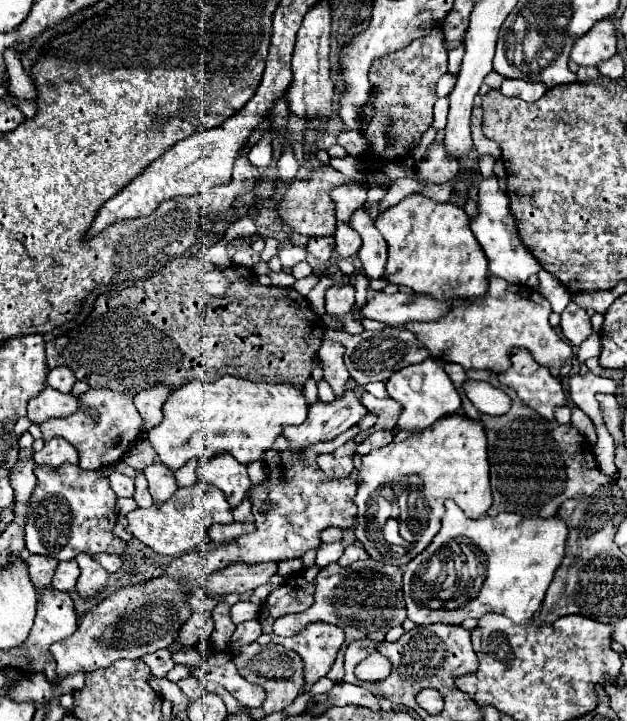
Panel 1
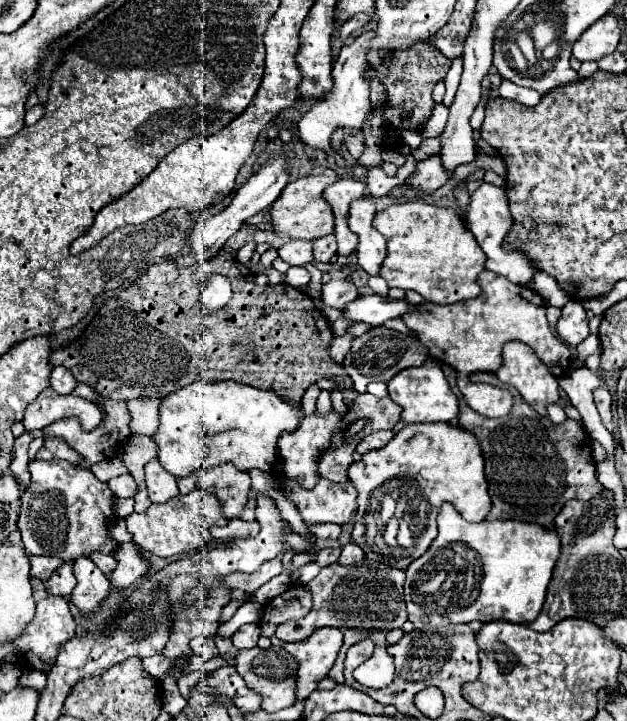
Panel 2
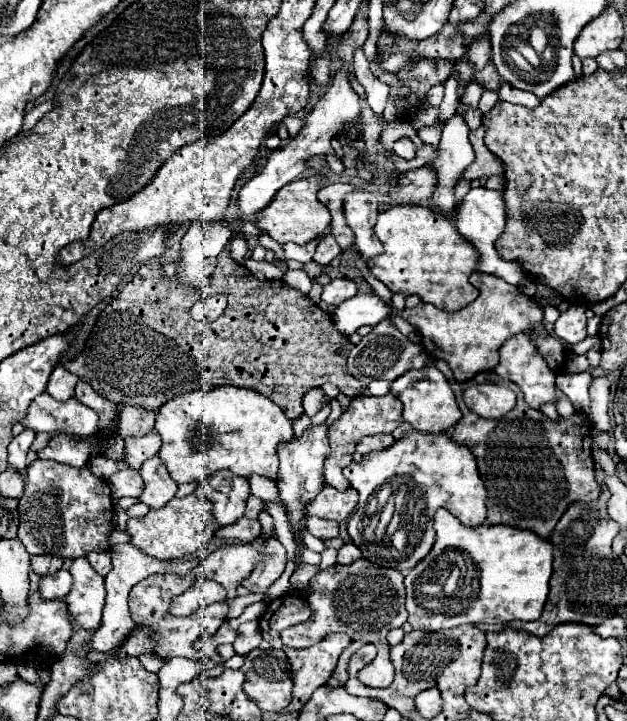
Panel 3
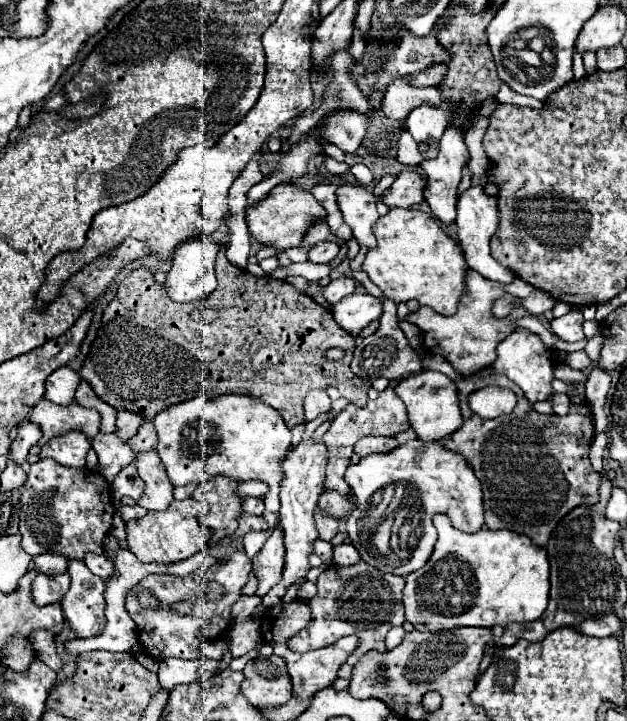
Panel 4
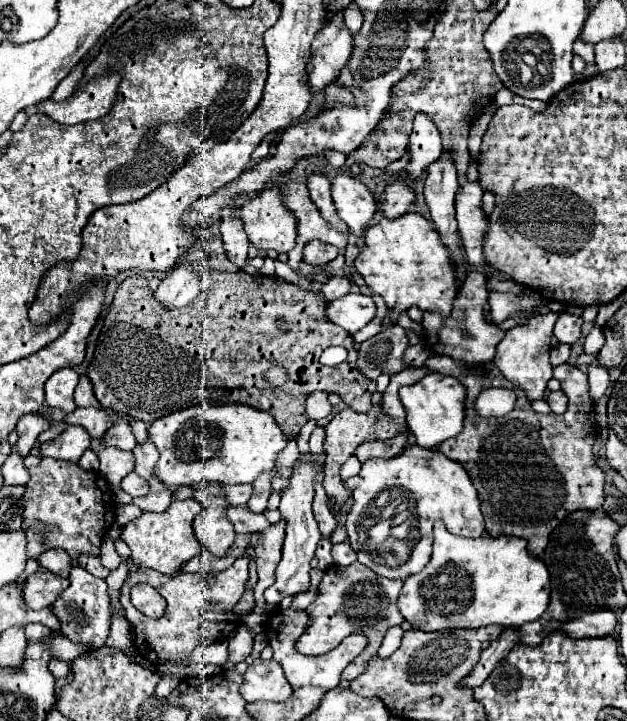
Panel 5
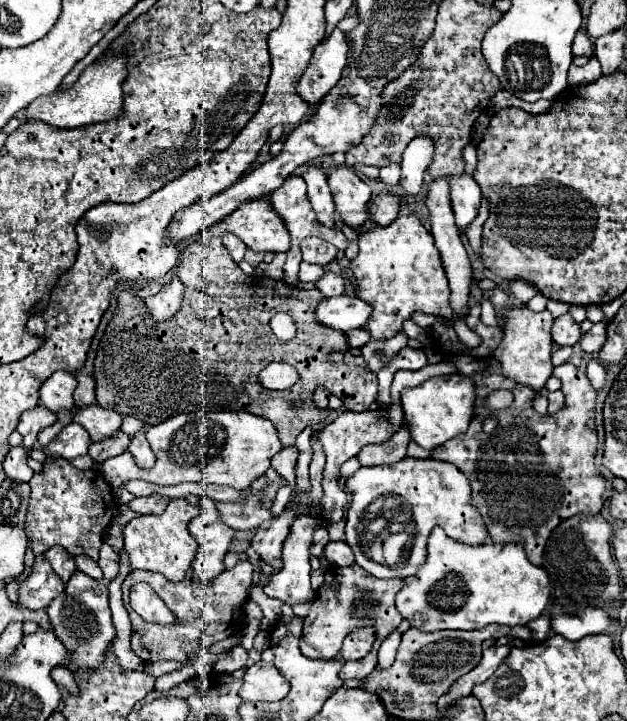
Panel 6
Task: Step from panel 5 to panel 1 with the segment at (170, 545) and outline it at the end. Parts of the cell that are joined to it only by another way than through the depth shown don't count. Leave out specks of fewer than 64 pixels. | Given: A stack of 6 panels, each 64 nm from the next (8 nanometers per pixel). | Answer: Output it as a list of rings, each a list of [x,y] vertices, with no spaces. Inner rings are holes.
[[[196,482],[188,488],[180,488],[168,502],[156,502],[150,508],[132,510],[130,514],[126,514],[126,520],[128,520],[126,530],[142,544],[152,548],[156,554],[178,556],[200,544],[206,544],[200,542],[200,536],[206,534],[212,524],[230,524],[234,518],[230,504],[226,502],[220,490]]]

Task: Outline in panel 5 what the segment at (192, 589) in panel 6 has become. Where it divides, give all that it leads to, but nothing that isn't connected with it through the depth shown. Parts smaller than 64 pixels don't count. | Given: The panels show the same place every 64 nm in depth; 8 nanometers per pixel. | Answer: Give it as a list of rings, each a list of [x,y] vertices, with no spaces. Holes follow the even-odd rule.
[[[248,556],[239,557],[232,568],[206,576],[206,578],[202,578],[202,574],[186,574],[186,572],[180,572],[180,576],[166,576],[156,570],[130,572],[122,586],[122,606],[126,610],[126,618],[130,620],[134,628],[134,644],[138,652],[152,664],[176,662],[176,660],[186,660],[196,646],[206,646],[218,640],[226,640],[236,628],[224,628],[224,626],[242,624],[232,610],[246,590],[246,582],[249,579],[249,562]],[[138,582],[146,582],[158,594],[162,594],[162,598],[168,602],[166,616],[152,620],[148,616],[142,616],[132,606],[130,588]]]

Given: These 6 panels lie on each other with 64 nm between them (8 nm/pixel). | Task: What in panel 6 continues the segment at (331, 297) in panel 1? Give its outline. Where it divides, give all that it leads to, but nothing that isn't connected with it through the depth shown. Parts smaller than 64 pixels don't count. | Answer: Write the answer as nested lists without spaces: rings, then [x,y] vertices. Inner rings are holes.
[[[326,272],[320,280],[314,282],[314,286],[316,286],[326,298],[330,298],[330,296],[340,296],[340,294],[344,294],[344,276],[334,274],[334,272]]]

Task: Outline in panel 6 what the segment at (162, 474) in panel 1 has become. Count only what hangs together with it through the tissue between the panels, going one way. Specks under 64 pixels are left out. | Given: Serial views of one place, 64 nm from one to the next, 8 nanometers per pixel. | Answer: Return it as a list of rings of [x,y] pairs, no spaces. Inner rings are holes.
[[[138,430],[138,432],[130,438],[128,452],[136,458],[138,466],[142,466],[142,468],[150,468],[150,466],[154,464],[154,460],[156,460],[156,458],[154,458],[154,452],[152,452],[152,448],[150,448],[146,436],[144,436],[144,430]],[[148,496],[148,498],[134,498],[128,502],[128,508],[136,514],[162,514],[168,506],[168,500],[162,496]]]

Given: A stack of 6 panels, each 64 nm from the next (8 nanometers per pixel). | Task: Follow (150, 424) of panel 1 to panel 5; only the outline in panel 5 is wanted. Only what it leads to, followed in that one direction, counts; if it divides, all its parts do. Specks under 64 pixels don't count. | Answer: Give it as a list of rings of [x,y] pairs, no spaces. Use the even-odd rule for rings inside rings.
[[[118,416],[116,420],[118,424],[114,424],[110,428],[110,432],[104,436],[102,444],[104,446],[114,446],[118,450],[132,450],[136,440],[132,436],[132,430],[130,430],[130,424],[128,424],[128,416]]]

